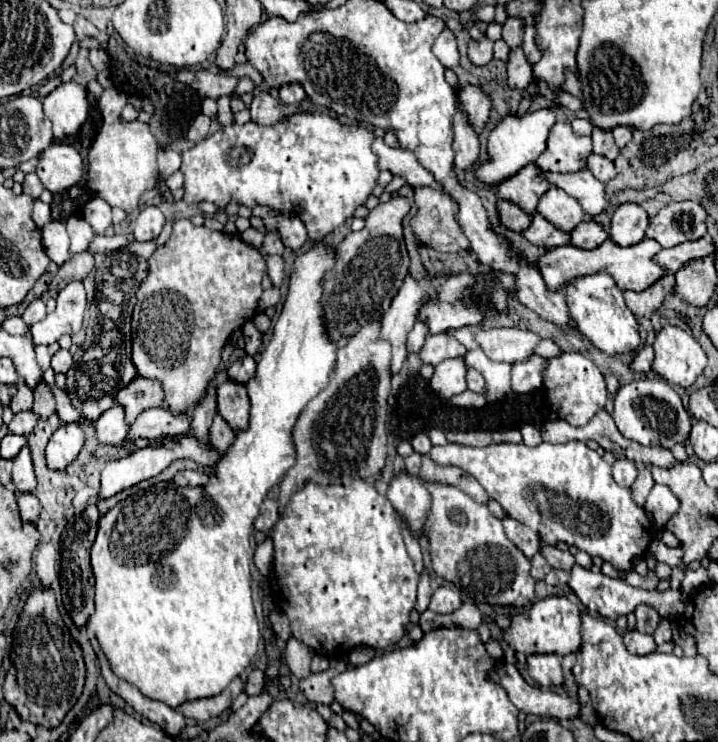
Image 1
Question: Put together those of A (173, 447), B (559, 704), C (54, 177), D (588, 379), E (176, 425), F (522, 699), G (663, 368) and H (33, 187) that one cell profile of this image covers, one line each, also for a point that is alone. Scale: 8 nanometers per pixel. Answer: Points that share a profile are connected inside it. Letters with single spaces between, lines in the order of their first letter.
A
B F
C
D
E
G
H

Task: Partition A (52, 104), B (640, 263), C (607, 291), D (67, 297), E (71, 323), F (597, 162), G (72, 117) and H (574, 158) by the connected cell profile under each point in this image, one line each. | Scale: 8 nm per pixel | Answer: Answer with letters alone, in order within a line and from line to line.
A G
B
C
D E
F
H

